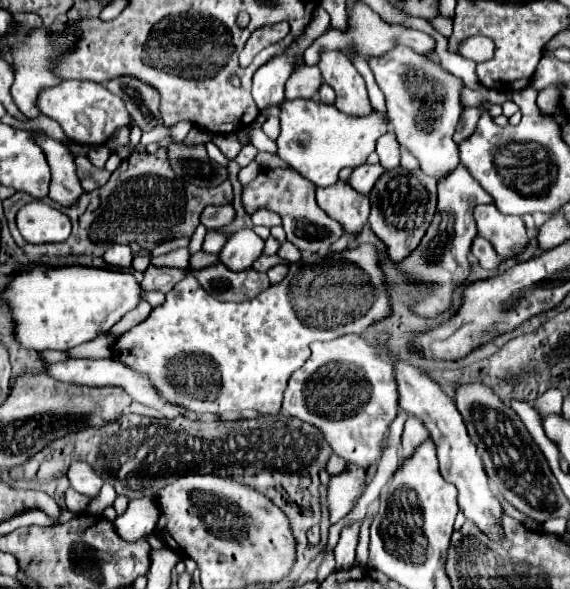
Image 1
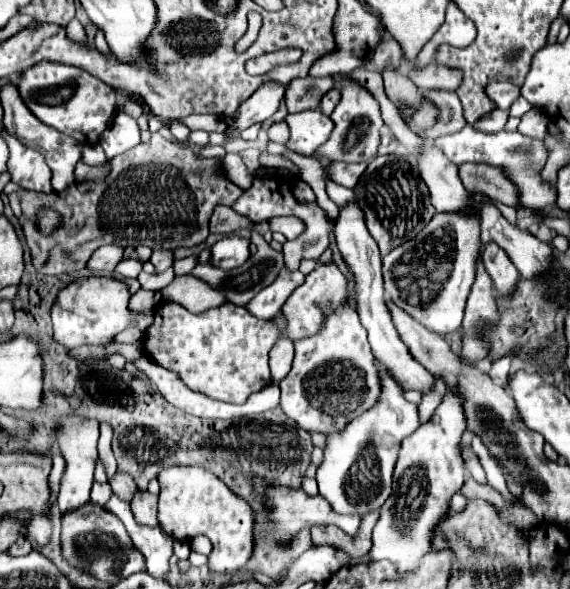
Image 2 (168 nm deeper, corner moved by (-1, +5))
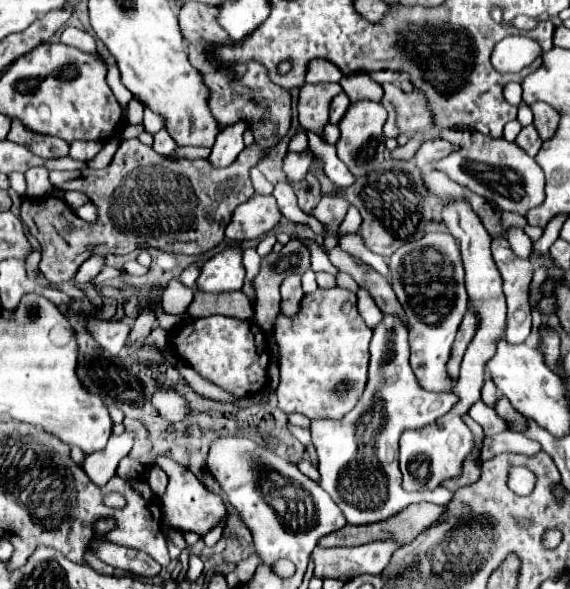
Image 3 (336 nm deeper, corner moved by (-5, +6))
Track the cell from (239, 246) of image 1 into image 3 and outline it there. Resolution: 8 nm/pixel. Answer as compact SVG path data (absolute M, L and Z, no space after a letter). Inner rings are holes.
M230 244L202 266L196 284L204 292L232 292L242 290L244 278L246 270L242 264L242 248L238 244Z

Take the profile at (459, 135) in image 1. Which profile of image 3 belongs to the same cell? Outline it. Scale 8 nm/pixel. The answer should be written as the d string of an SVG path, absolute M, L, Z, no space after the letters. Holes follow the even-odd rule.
M382 84L384 98L382 106L388 112L384 126L386 136L400 136L406 132L420 132L432 126L432 110L422 90L404 92L394 84Z

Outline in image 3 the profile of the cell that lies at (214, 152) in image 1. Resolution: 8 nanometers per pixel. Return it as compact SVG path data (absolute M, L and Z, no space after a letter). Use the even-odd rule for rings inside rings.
M160 130L160 132L154 134L154 150L156 152L160 152L160 154L172 154L178 148L180 148L178 142L166 130Z

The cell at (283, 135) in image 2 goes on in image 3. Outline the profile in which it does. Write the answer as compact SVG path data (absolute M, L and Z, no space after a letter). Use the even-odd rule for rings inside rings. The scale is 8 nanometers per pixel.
M304 130L298 132L298 134L294 134L290 138L290 142L288 142L288 150L290 152L304 152L306 148L308 148L308 138L306 138L306 132Z

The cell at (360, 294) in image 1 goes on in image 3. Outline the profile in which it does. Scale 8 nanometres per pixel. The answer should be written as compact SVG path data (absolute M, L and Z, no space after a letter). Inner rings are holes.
M206 316L176 326L170 334L170 344L176 354L186 360L204 380L220 386L236 398L260 392L266 388L268 352L264 364L264 332L252 320L240 320L232 316Z

